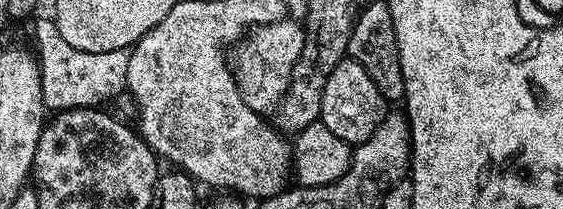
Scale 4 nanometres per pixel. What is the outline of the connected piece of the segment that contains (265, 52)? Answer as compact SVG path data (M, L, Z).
M290 19L273 21L272 24L257 32L260 34L253 39L252 50L240 62L235 62L234 65L236 85L240 89L240 98L244 100L246 107L250 107L255 113L268 115L272 108L275 110L283 102L284 97L288 94L288 88L292 86L294 63L298 63L298 55L302 55L304 32L299 24Z

